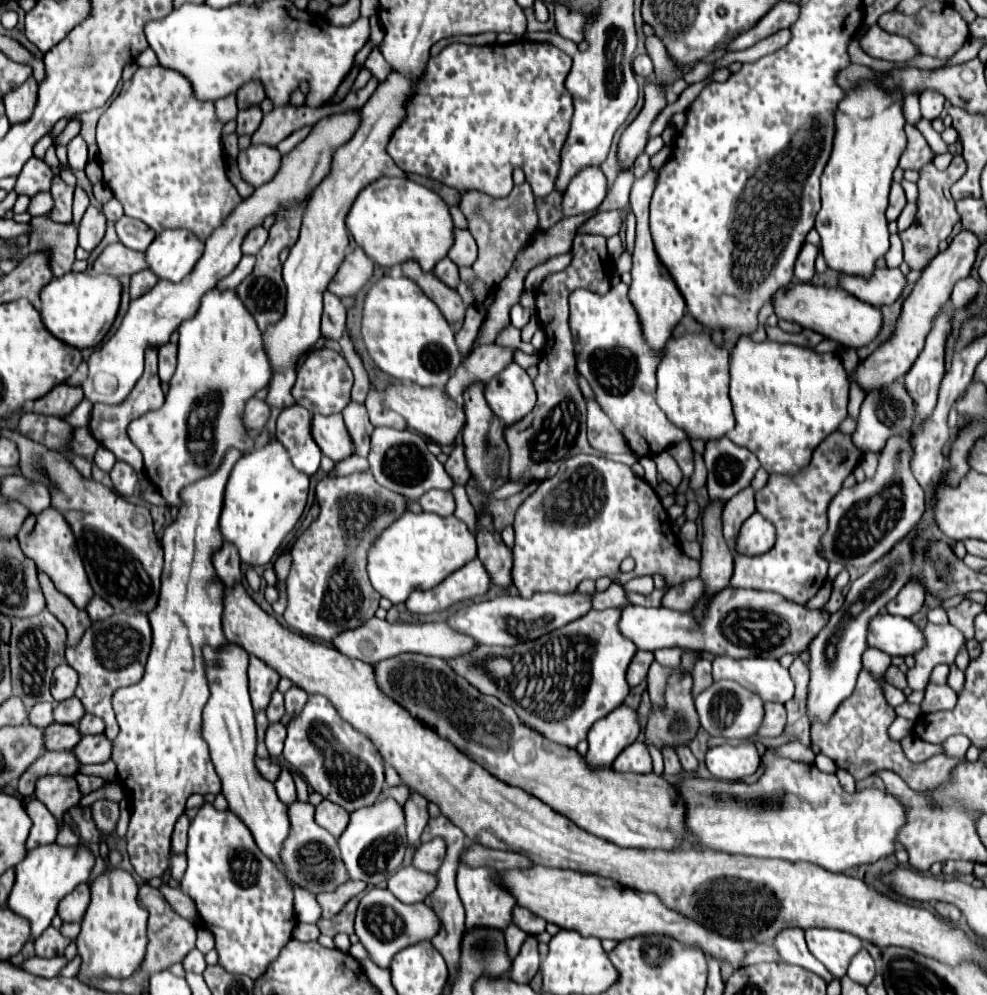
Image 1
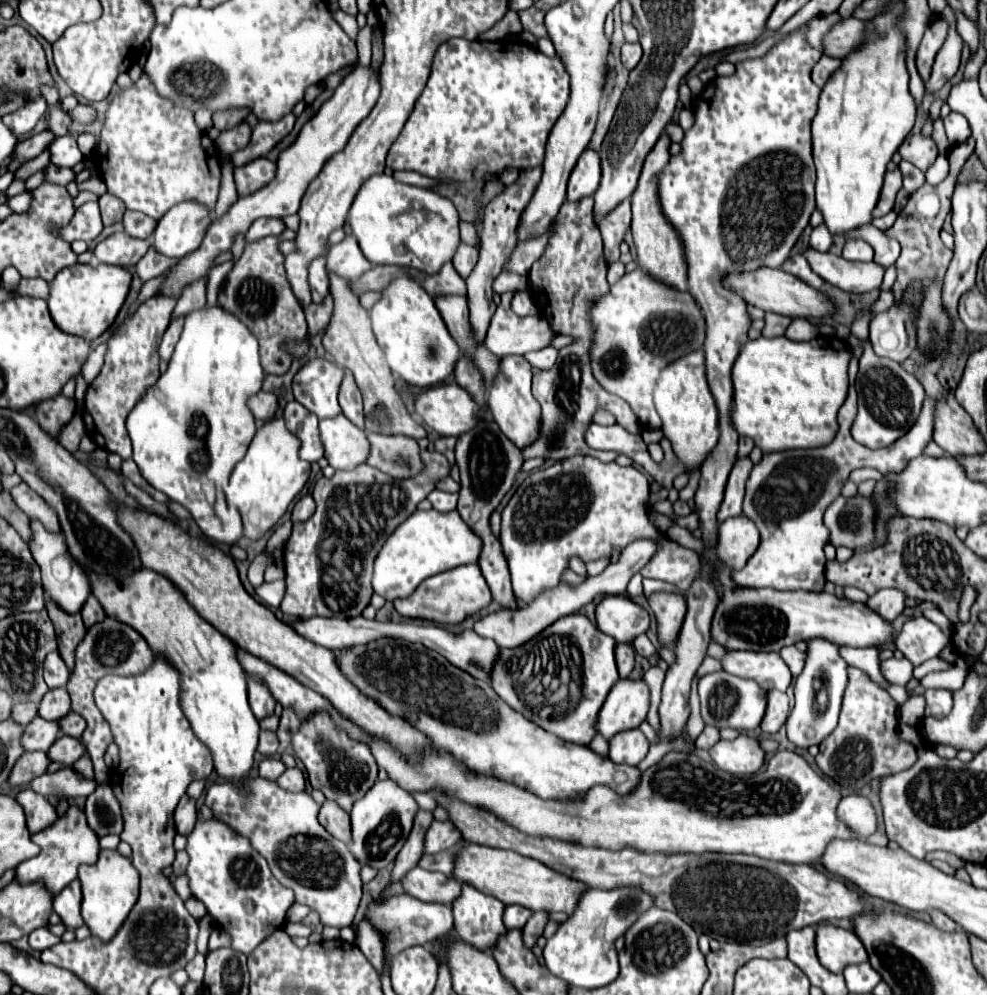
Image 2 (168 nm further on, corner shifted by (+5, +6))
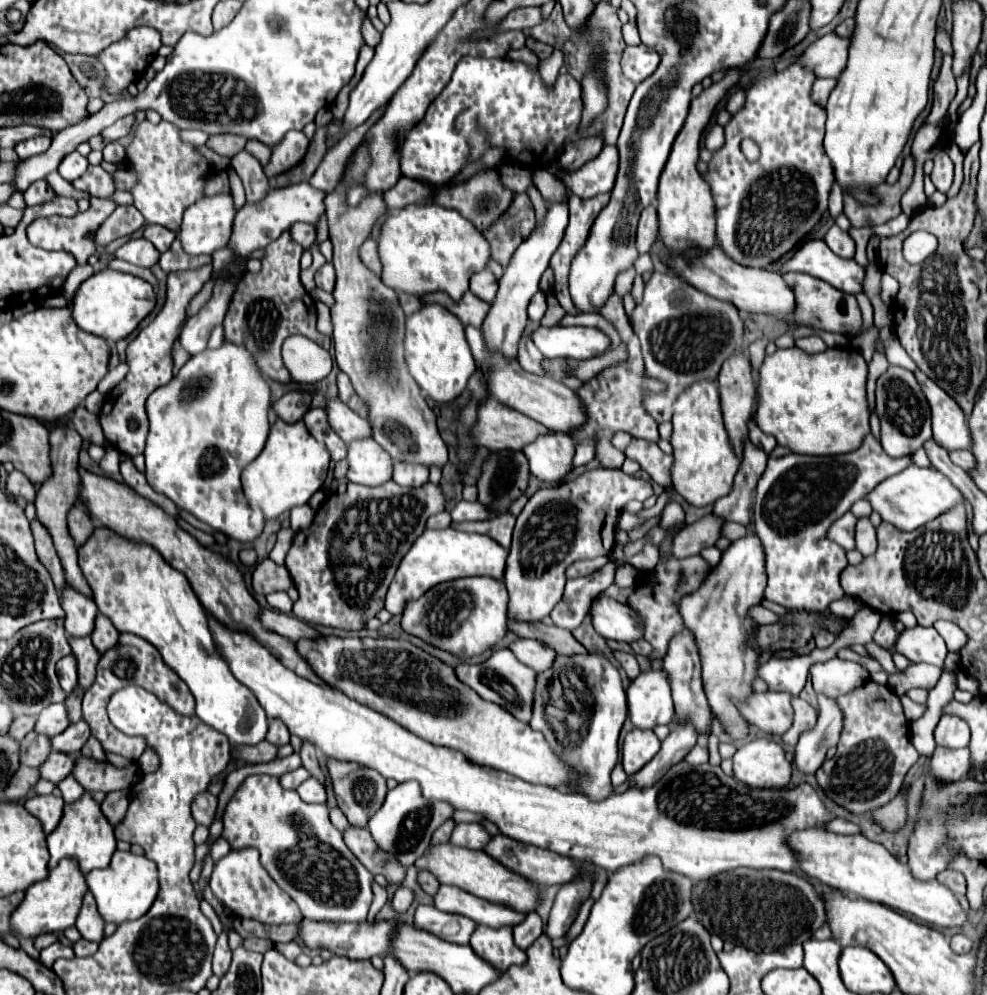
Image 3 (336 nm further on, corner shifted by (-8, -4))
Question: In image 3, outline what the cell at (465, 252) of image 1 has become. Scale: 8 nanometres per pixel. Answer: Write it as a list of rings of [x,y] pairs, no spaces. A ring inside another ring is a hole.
[[[482,269],[480,273],[474,273],[474,275],[470,277],[470,291],[472,291],[476,297],[488,301],[488,303],[494,301],[496,289],[498,289],[498,283],[496,283],[496,277],[492,275],[490,269]]]

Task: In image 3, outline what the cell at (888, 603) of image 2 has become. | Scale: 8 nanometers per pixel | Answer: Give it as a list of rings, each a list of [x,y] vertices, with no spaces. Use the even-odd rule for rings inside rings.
[[[884,615],[876,633],[874,633],[874,641],[880,645],[880,647],[890,647],[896,643],[896,637],[898,637],[898,631],[894,629],[894,619]]]

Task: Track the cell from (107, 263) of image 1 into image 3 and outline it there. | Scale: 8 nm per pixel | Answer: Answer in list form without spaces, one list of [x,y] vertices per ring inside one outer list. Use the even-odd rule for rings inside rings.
[[[140,237],[140,239],[126,241],[114,253],[114,257],[122,259],[122,261],[128,261],[132,265],[138,265],[138,267],[152,267],[158,261],[160,253],[158,253],[158,249],[150,241],[146,241],[144,237]]]

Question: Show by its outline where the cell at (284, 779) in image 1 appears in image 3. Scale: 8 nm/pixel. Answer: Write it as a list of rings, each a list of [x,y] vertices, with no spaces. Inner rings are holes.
[[[316,777],[306,779],[296,791],[302,797],[302,801],[306,801],[306,803],[326,803],[324,785],[320,781],[316,781]]]

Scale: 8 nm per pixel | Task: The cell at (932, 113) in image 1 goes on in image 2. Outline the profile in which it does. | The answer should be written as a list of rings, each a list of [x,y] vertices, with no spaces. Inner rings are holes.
[[[943,9],[941,17],[947,21],[949,33],[947,33],[947,41],[943,43],[943,47],[939,49],[939,53],[935,57],[931,79],[925,83],[925,87],[929,91],[939,91],[949,81],[949,77],[953,77],[957,73],[961,51],[963,51],[963,39],[957,33],[957,21],[955,21],[953,9]]]

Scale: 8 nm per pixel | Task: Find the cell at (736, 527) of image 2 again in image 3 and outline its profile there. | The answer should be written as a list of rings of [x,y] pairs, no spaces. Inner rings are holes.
[[[756,533],[736,539],[722,553],[720,563],[710,571],[708,581],[698,591],[684,595],[678,603],[684,625],[694,633],[700,649],[702,679],[710,709],[734,739],[744,739],[748,735],[748,725],[730,699],[748,697],[752,693],[750,683],[756,677],[758,653],[746,645],[756,623],[746,615],[746,611],[762,601],[766,587],[764,557],[764,545]]]

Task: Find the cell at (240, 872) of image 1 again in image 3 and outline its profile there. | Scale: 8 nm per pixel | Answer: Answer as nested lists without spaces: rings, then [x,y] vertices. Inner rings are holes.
[[[246,847],[238,851],[230,851],[226,857],[214,863],[210,889],[214,897],[240,919],[254,919],[264,925],[282,925],[282,923],[300,923],[304,917],[300,915],[298,905],[272,881],[270,873],[260,865],[260,855],[256,849]]]

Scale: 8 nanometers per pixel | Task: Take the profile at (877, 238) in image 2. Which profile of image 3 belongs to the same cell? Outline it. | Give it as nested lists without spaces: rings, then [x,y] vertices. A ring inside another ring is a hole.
[[[882,275],[882,283],[880,283],[880,299],[882,299],[882,303],[884,305],[892,305],[892,301],[894,301],[894,297],[896,297],[896,291],[900,289],[900,285],[898,285],[898,281],[892,277],[892,275]]]

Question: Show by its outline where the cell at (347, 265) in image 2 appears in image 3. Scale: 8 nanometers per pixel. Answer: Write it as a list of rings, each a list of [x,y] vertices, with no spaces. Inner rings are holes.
[[[366,239],[364,245],[360,247],[360,259],[364,261],[364,265],[380,275],[382,273],[382,265],[380,265],[380,259],[378,259],[378,249],[376,249],[376,239]]]

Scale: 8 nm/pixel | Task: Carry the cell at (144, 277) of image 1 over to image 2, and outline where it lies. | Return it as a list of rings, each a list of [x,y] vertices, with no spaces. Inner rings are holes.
[[[151,247],[151,249],[141,257],[141,261],[137,263],[137,273],[139,273],[139,277],[141,277],[143,281],[149,281],[149,279],[153,279],[153,277],[157,277],[157,275],[169,271],[171,265],[175,267],[175,263],[179,263],[179,259],[165,257],[165,255],[161,255],[155,247]]]

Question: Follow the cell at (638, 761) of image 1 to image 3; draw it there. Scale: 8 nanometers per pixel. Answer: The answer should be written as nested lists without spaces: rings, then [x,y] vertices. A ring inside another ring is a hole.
[[[632,729],[622,745],[622,765],[628,775],[638,773],[660,751],[660,739],[654,731]]]

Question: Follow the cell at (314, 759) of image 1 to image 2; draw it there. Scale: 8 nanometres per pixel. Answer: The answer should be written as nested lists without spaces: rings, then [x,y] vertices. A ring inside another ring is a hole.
[[[317,713],[301,723],[301,729],[293,737],[293,749],[303,761],[313,789],[323,791],[327,799],[335,801],[345,811],[351,811],[353,803],[377,781],[377,763],[367,747],[347,739],[347,735],[343,735],[325,713]]]

